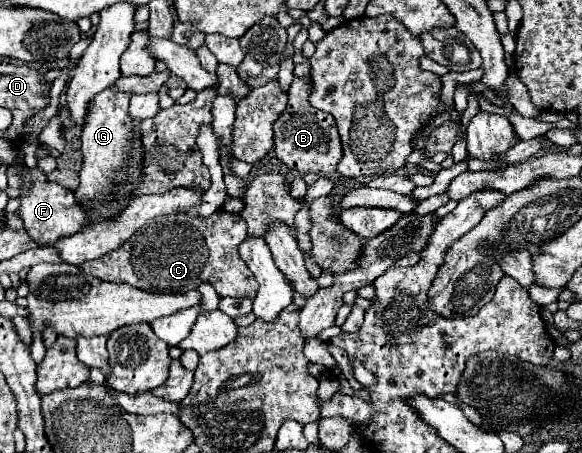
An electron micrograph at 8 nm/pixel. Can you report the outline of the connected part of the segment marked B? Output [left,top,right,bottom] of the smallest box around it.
[275,78,341,174]

